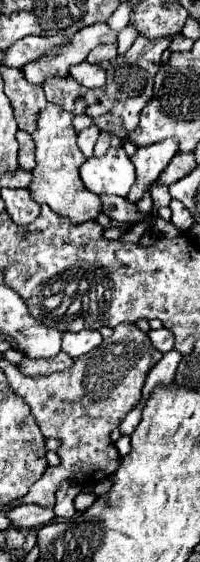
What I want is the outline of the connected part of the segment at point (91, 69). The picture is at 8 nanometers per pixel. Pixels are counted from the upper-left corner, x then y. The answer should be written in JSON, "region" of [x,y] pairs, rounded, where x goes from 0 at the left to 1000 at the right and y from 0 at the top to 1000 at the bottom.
{"region":[[[405,110],[345,121],[345,132],[425,157],[505,157],[535,146],[535,128],[505,117]]]}

